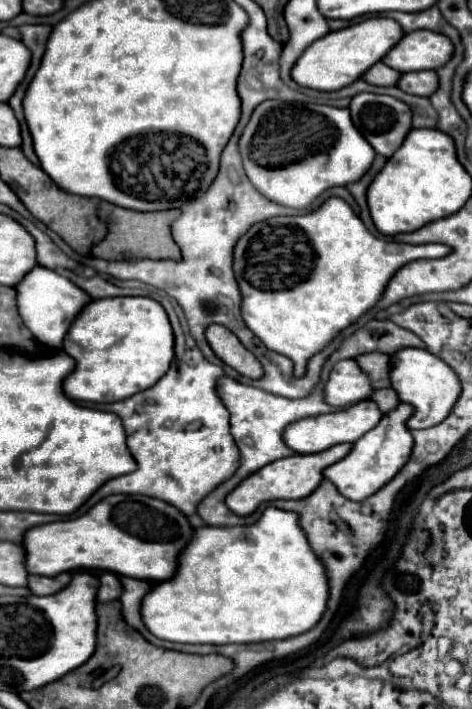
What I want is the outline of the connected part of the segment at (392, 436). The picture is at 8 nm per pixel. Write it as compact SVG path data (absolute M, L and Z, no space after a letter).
M405 402L397 406L393 412L385 414L377 428L373 428L363 438L359 438L359 442L353 444L353 450L349 452L347 458L343 458L343 462L337 462L323 472L325 478L331 480L337 486L337 490L353 502L363 502L365 498L381 490L381 486L387 486L389 480L393 480L405 468L405 462L411 458L413 436L407 428L407 420L411 416L413 406Z

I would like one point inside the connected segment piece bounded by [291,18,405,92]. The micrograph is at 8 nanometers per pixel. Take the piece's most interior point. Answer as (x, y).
(336, 60)

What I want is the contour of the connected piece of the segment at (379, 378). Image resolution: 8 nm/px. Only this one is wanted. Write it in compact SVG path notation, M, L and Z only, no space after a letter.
M369 352L365 356L357 356L357 364L365 370L365 374L371 378L375 388L389 388L391 380L391 356L379 354L379 352Z

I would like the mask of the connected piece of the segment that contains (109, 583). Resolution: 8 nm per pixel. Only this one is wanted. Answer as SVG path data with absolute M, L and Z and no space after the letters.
M103 572L99 582L101 582L101 586L99 586L99 592L97 592L97 602L107 604L107 602L113 602L113 600L119 600L123 586L121 586L121 580L119 580L117 574Z

